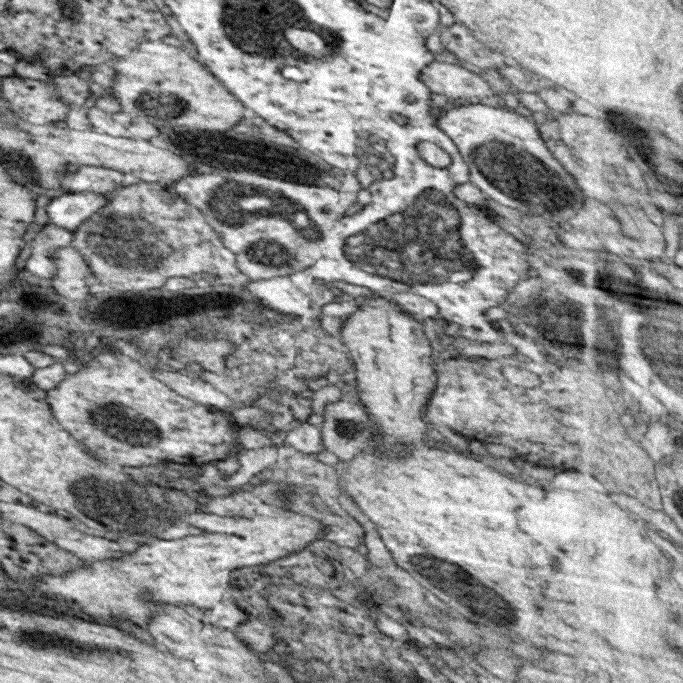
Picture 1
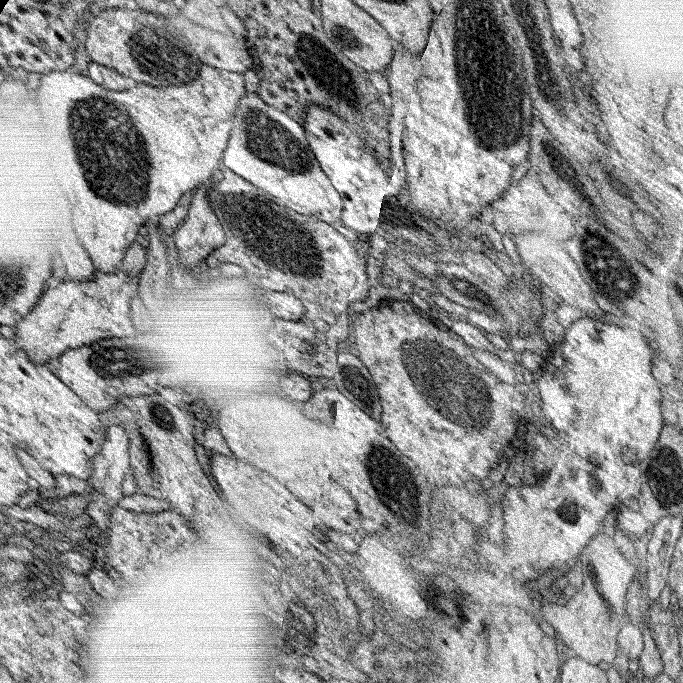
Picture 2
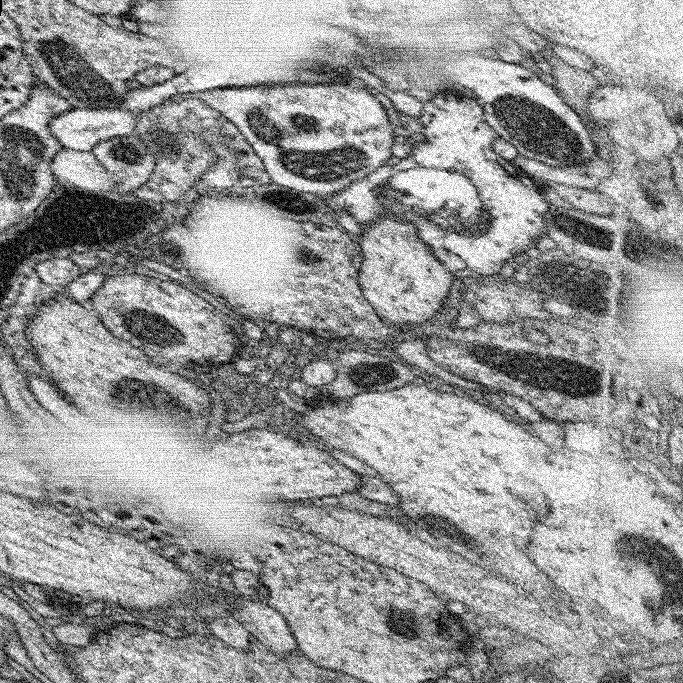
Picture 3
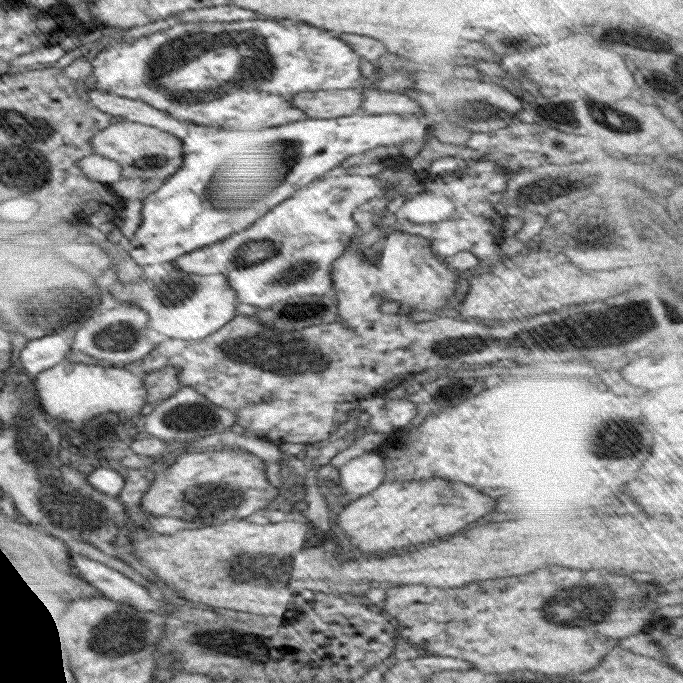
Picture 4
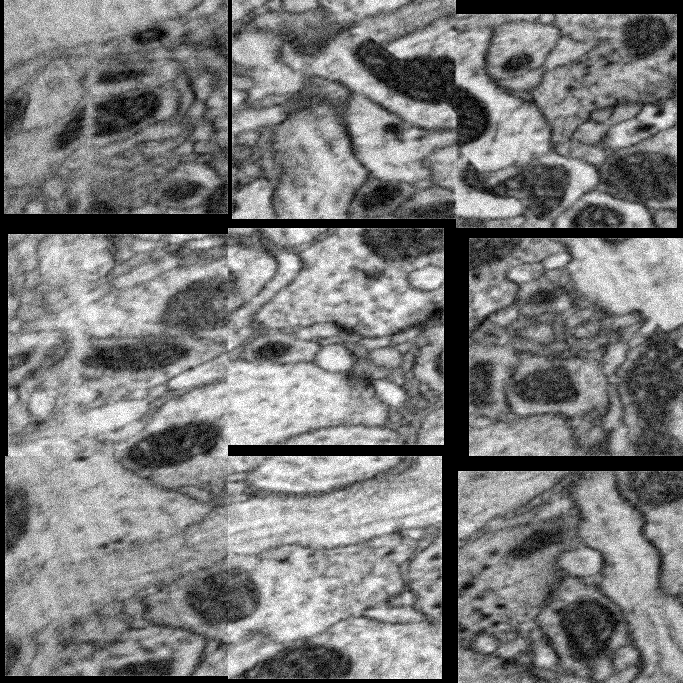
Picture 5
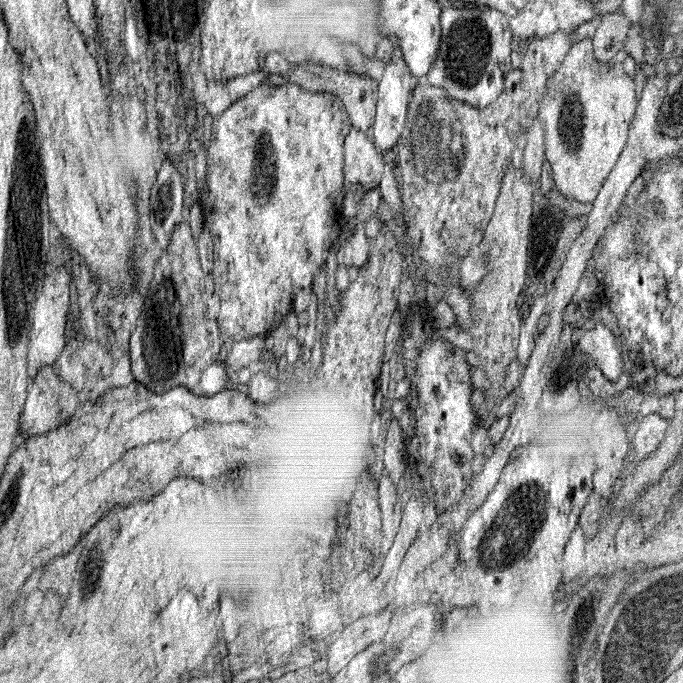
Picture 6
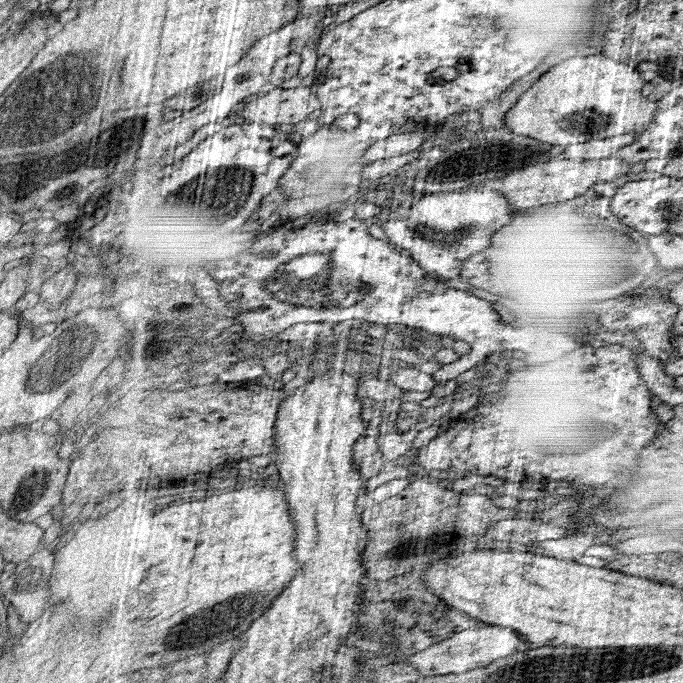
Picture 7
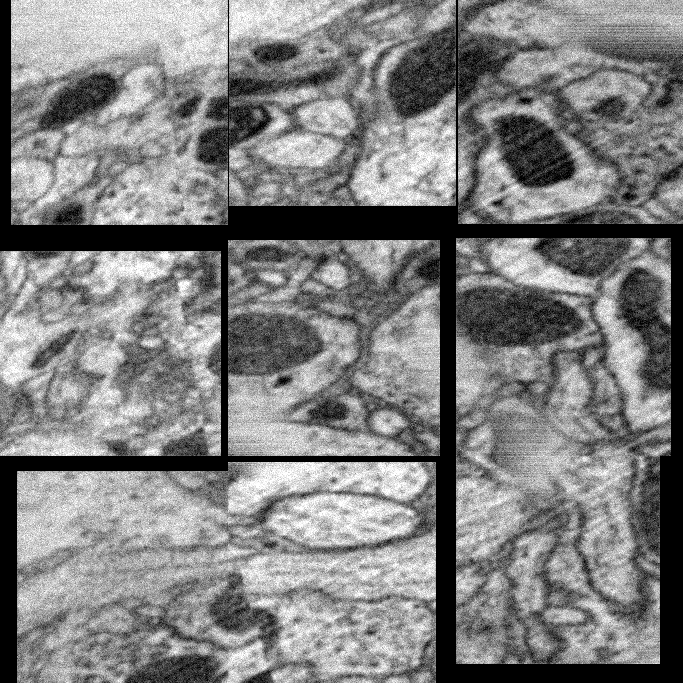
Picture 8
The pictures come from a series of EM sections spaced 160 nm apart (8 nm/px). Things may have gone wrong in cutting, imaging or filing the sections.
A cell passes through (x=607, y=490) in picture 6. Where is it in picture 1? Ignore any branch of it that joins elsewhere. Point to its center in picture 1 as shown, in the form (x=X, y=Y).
(x=450, y=81)

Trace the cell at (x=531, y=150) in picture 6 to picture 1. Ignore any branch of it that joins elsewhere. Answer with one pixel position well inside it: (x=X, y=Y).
(x=122, y=125)

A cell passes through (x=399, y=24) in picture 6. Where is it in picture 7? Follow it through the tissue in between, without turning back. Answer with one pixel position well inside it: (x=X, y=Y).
(x=674, y=251)

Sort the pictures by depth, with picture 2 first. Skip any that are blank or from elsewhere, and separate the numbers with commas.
2, 8, 5, 4, 3, 1, 7, 6

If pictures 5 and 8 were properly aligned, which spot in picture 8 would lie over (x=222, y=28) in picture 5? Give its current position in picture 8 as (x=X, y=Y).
(x=328, y=60)

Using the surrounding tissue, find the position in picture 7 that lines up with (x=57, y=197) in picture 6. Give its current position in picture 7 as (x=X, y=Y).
(x=562, y=640)

